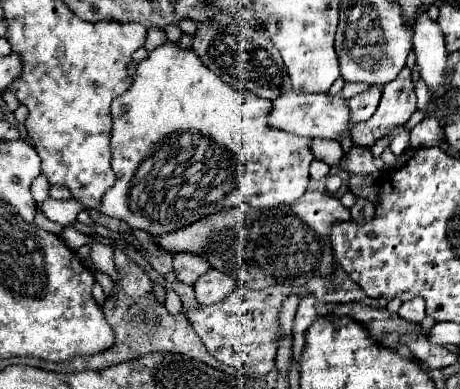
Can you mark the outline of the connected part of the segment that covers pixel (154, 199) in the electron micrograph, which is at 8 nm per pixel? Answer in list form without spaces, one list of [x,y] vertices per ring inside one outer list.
[[[168,42],[162,48],[156,48],[154,52],[150,52],[150,56],[146,60],[142,60],[138,64],[132,86],[112,102],[112,132],[110,132],[112,160],[110,160],[110,164],[112,164],[112,170],[116,174],[116,184],[102,198],[100,212],[106,216],[120,218],[126,224],[130,224],[132,228],[140,228],[152,236],[160,236],[160,234],[168,234],[172,230],[184,228],[184,226],[188,226],[188,224],[192,224],[204,216],[210,216],[210,214],[216,214],[220,210],[228,210],[228,208],[234,208],[240,204],[250,204],[256,208],[272,208],[272,206],[296,202],[306,192],[306,186],[310,180],[308,166],[314,160],[314,154],[310,152],[310,146],[308,146],[310,138],[302,138],[296,134],[274,130],[266,124],[266,118],[268,118],[268,104],[262,98],[258,98],[252,92],[236,90],[236,88],[224,84],[214,72],[210,72],[200,62],[200,58],[192,50],[180,50],[178,44],[174,44],[174,42]]]

